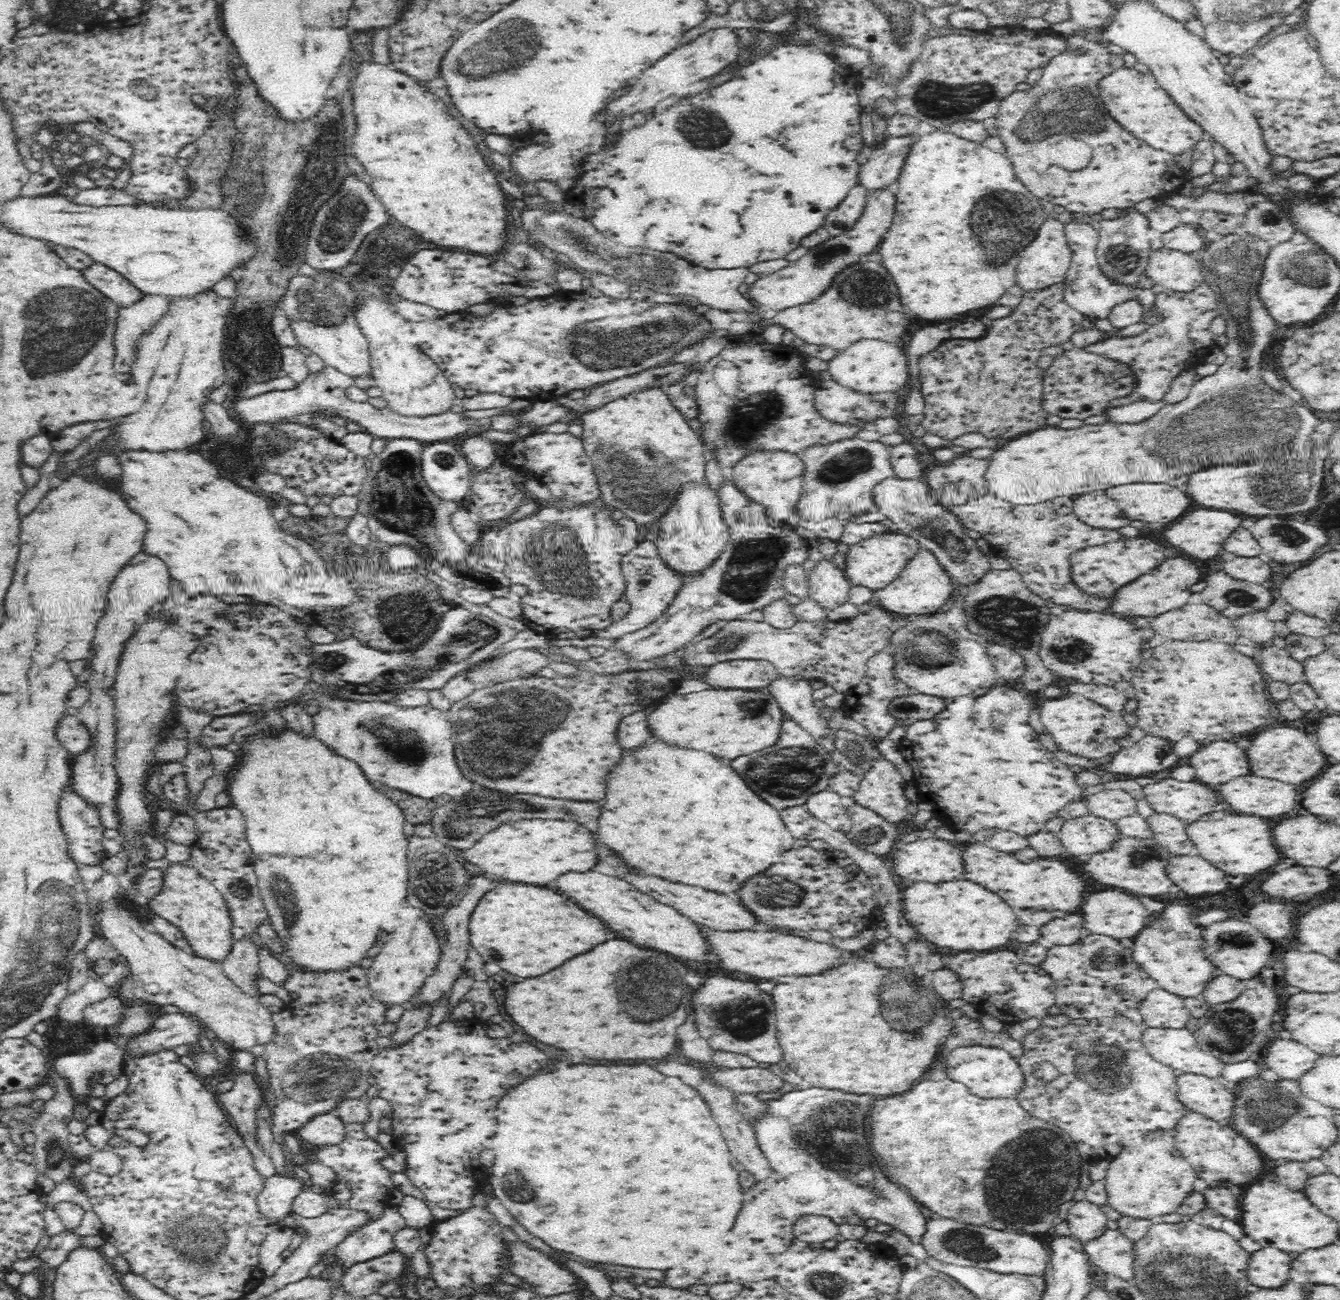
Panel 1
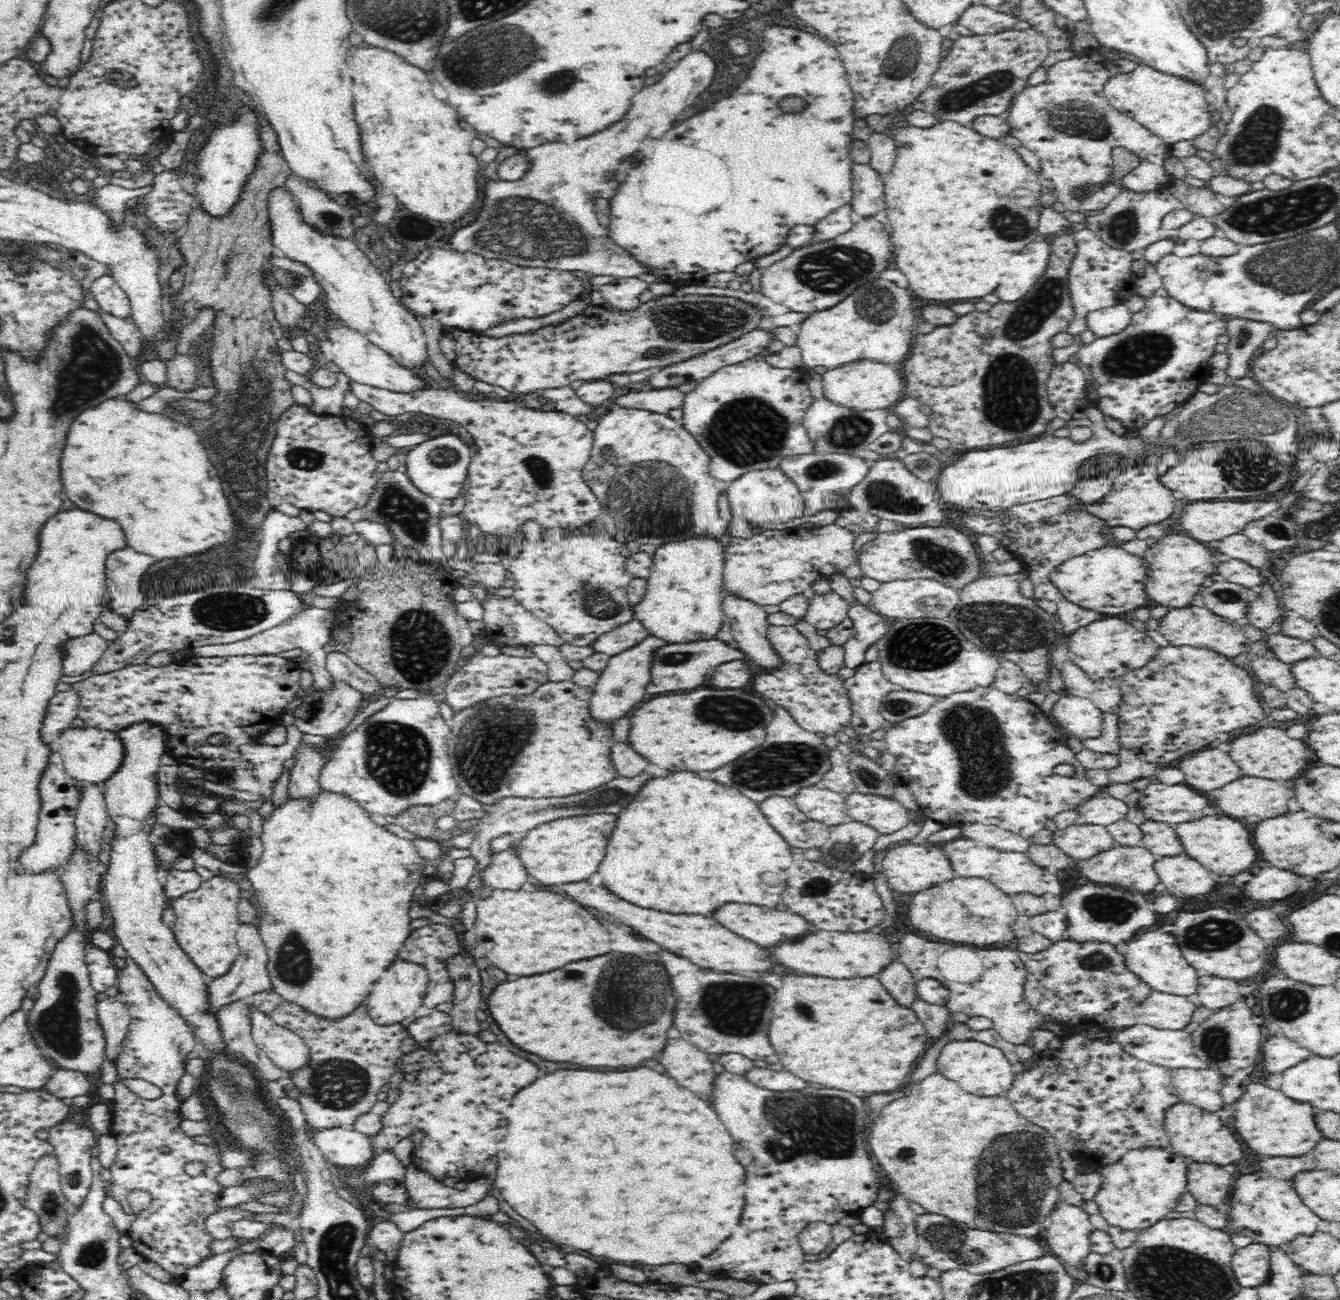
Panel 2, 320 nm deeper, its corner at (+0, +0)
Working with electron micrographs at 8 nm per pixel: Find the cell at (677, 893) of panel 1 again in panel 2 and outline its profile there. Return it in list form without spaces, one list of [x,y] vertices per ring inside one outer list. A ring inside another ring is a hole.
[[[728,902],[728,904],[718,906],[709,916],[714,918],[716,922],[720,922],[721,926],[727,928],[730,932],[734,932],[734,934],[738,934],[746,940],[756,942],[760,946],[776,944],[776,942],[780,942],[788,936],[801,937],[806,930],[812,929],[812,926],[809,926],[801,916],[794,916],[787,910],[782,911],[754,904],[732,904],[732,902]]]

